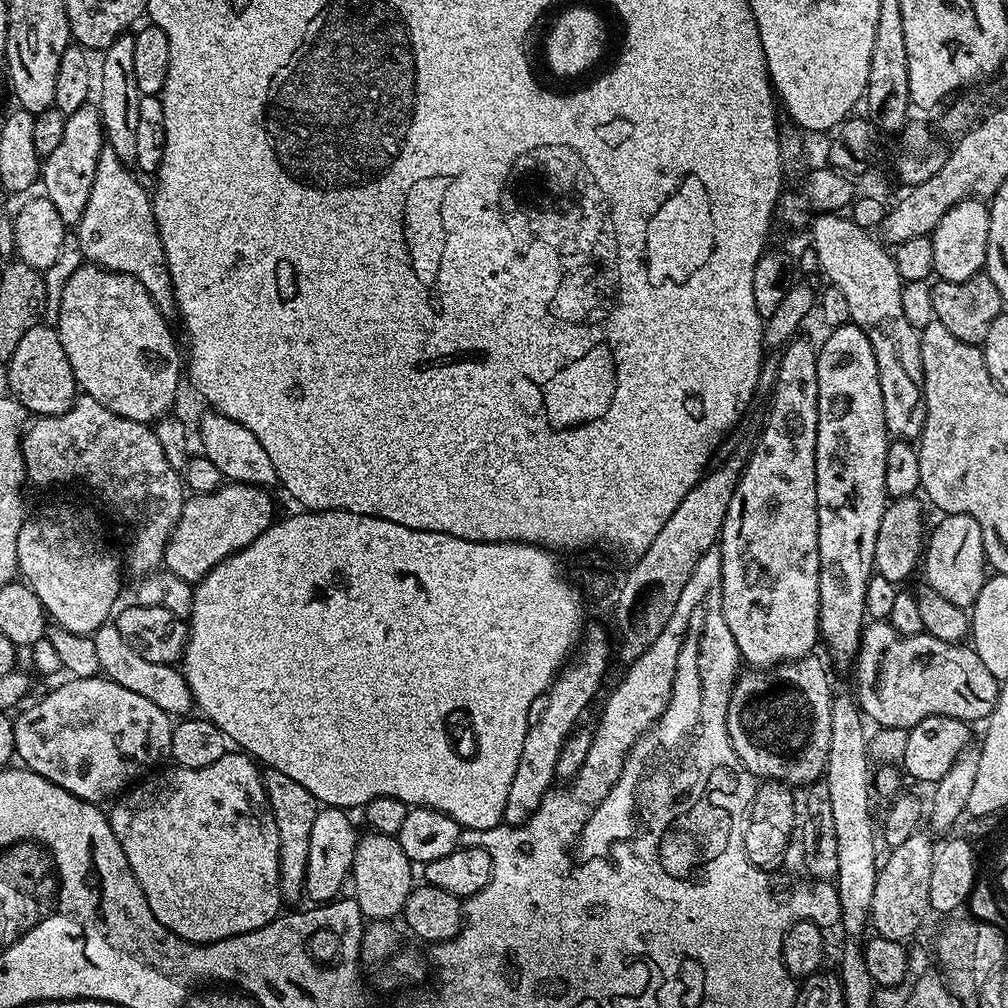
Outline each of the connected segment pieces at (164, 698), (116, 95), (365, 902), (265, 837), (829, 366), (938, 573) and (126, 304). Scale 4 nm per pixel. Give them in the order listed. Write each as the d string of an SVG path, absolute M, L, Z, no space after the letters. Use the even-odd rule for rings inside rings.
M112 622L103 624L98 631L92 633L91 638L94 642L94 650L98 653L98 666L101 673L109 680L136 694L142 694L147 701L154 702L154 705L172 718L184 718L193 711L192 691L179 667L149 662L146 658L142 658L142 654L134 651L126 642L126 638L118 634L115 623Z
M134 35L119 36L110 47L103 49L104 61L98 64L98 107L106 146L122 158L129 166L135 165L138 154L138 102L141 94L138 90L138 78L134 74Z
M371 834L372 836L361 835L356 842L356 853L352 863L352 875L350 877L350 892L358 902L362 914L372 922L388 922L393 918L399 917L406 906L406 898L412 892L414 881L412 881L412 871L414 865L411 860L406 858L402 850L399 839L395 835Z
M229 750L225 756L218 758L218 762L213 762L211 766L202 766L201 768L171 767L165 772L153 771L151 775L141 779L135 786L129 787L115 801L117 804L113 806L112 812L110 808L112 829L122 846L122 854L126 854L126 862L130 862L130 870L134 874L134 878L146 894L146 902L150 902L150 910L154 914L154 918L158 918L158 922L162 922L162 926L166 926L174 934L178 934L183 940L189 940L192 944L212 944L216 940L225 940L231 936L246 934L250 930L258 930L262 926L266 926L281 915L282 897L280 894L278 826L264 789L261 765L243 751Z
M854 323L843 324L840 328L831 329L827 333L824 345L816 352L818 366L818 438L816 439L816 505L818 506L818 554L820 555L820 640L828 647L832 656L855 657L860 649L860 635L866 627L866 586L874 574L876 567L876 543L878 542L878 526L882 526L882 514L890 503L886 490L886 454L890 437L886 418L882 410L882 386L878 382L878 362L874 362L874 350L870 350L870 338L862 334L862 330Z
M944 514L939 518L941 520L937 522L936 529L933 532L931 529L926 540L926 551L922 556L923 579L934 590L938 590L946 602L954 602L954 606L968 610L972 608L986 581L982 526L978 526L978 522L966 514Z
M87 262L81 263L81 265L81 268L76 268L69 274L68 281L65 282L64 289L60 292L60 309L56 312L56 320L54 319L56 333L60 336L62 350L66 350L66 358L70 358L70 370L74 370L74 378L79 391L85 396L94 398L94 402L102 402L102 406L106 406L106 410L110 410L122 418L130 418L139 424L151 425L173 411L172 403L176 400L176 391L180 388L180 380L182 384L182 352L180 360L180 352L176 349L176 340L172 337L172 328L168 325L171 324L169 317L163 316L158 310L158 306L146 290L146 286L142 286L142 282L138 282L127 272L112 272L98 264Z

